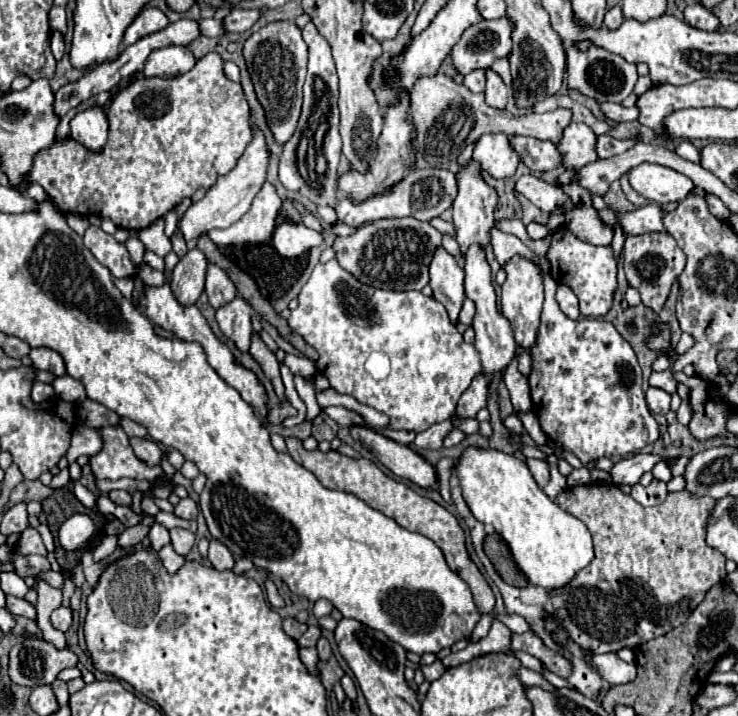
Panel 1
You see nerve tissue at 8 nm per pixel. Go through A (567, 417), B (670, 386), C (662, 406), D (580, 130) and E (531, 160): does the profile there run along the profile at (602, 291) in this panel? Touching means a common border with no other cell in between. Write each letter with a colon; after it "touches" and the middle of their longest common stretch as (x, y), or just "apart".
A: touches (590, 317)
B: apart
C: apart
D: apart
E: apart

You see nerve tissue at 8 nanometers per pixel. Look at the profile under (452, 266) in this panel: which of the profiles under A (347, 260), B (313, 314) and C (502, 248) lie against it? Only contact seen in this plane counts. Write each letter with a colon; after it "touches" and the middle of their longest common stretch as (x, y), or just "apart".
A: touches (430, 264)
B: touches (445, 309)
C: apart

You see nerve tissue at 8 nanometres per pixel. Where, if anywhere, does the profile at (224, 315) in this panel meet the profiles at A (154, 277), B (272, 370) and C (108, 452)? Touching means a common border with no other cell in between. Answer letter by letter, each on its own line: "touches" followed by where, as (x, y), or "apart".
A: apart
B: touches (250, 342)
C: apart

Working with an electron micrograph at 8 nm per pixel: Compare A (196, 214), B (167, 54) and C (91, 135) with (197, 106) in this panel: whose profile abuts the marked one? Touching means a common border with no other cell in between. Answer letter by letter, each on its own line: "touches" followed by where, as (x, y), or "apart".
A: touches (238, 159)
B: touches (156, 76)
C: touches (87, 148)

